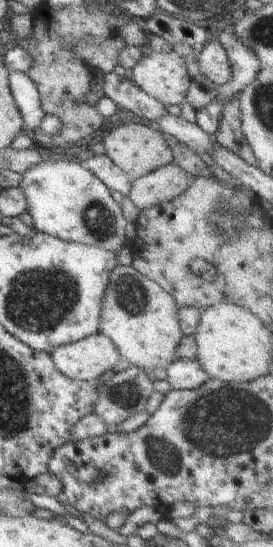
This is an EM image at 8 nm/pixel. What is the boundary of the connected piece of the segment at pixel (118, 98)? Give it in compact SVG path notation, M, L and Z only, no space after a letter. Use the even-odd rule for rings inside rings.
M115 72L106 73L103 78L104 96L110 98L118 107L131 112L139 120L148 122L164 117L164 105L139 89L135 84Z

